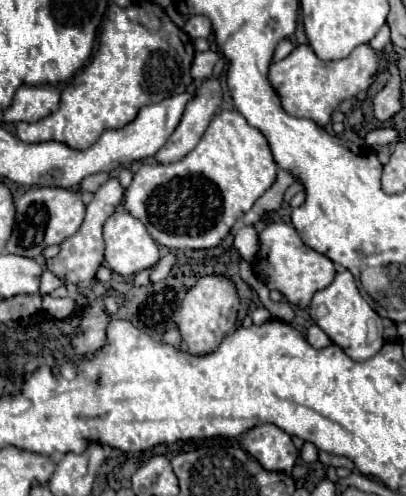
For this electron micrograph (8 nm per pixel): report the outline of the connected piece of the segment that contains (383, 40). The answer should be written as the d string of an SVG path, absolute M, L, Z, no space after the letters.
M384 25L384 29L380 31L380 35L376 35L370 43L368 43L372 49L376 49L376 51L382 51L382 49L386 49L388 45L390 45L390 29Z

